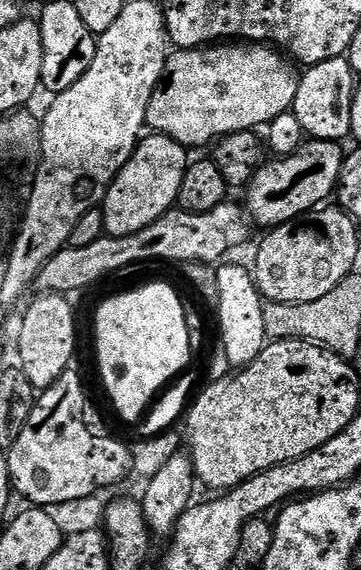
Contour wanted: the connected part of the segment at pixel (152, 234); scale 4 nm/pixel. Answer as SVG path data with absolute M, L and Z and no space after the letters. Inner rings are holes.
M233 201L214 205L210 213L190 213L173 209L158 217L146 229L133 235L104 234L98 241L81 247L63 247L40 270L35 286L44 293L71 296L71 291L84 291L95 283L103 281L107 275L116 275L127 269L131 263L148 263L151 259L165 259L168 263L210 263L219 264L227 251L240 247L254 232L248 212Z

